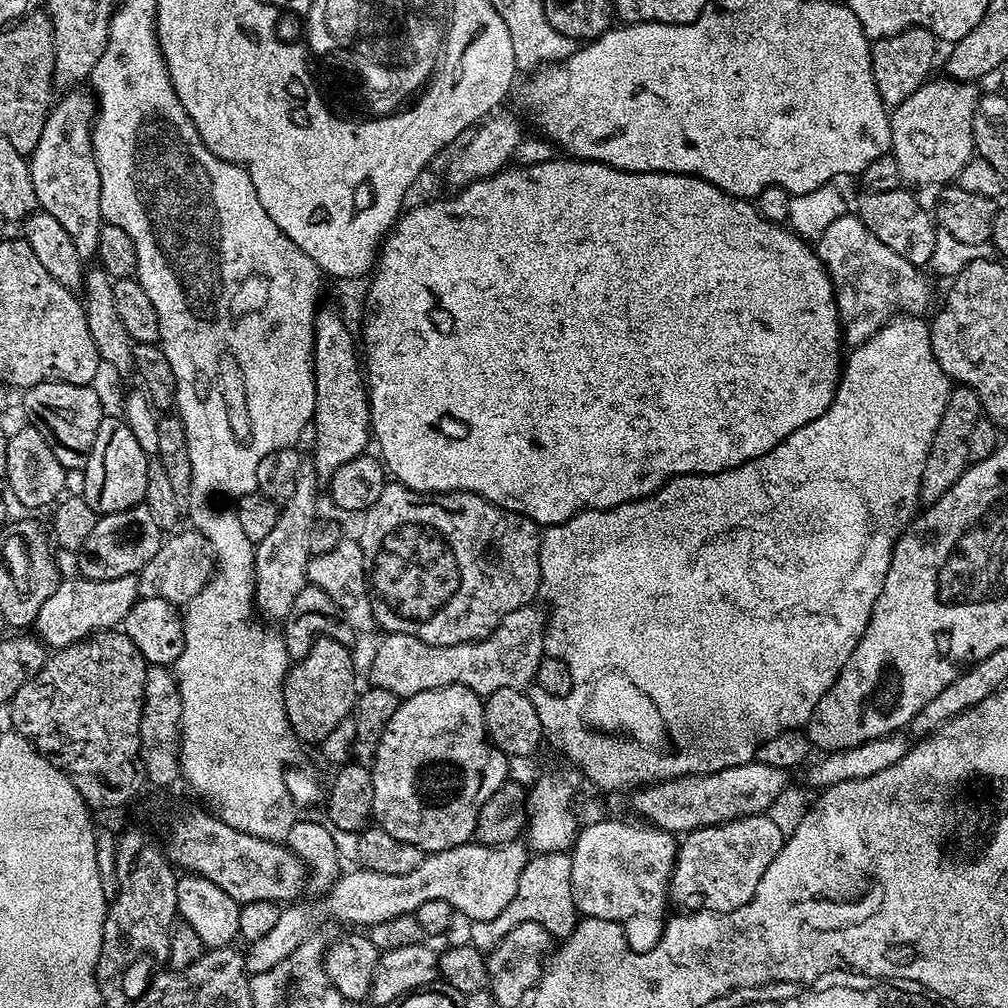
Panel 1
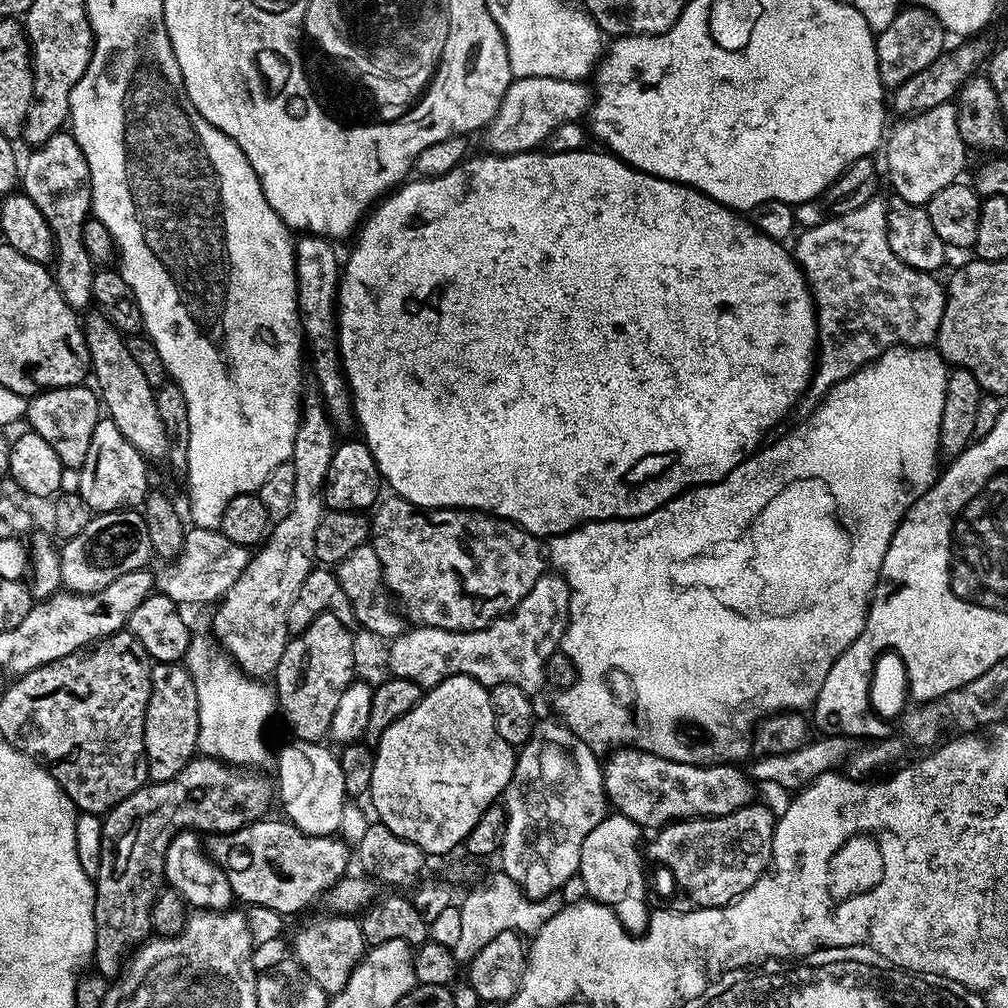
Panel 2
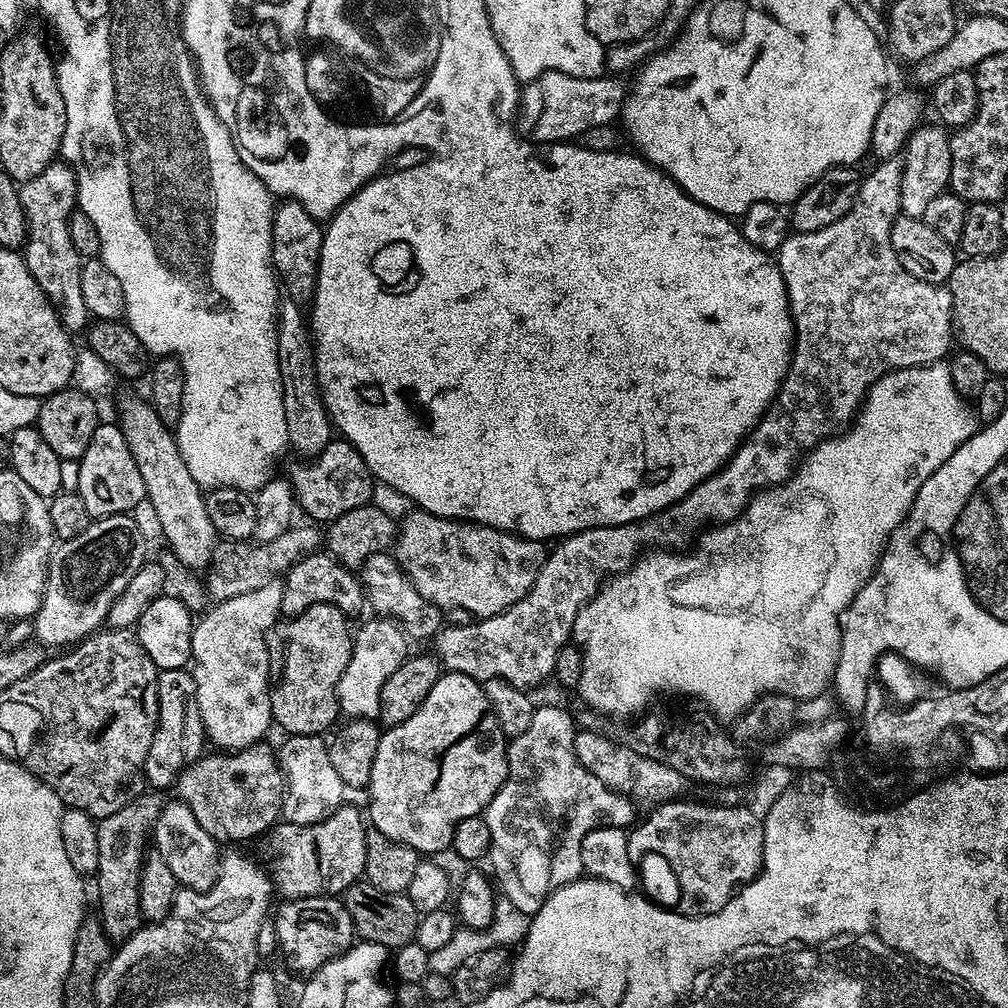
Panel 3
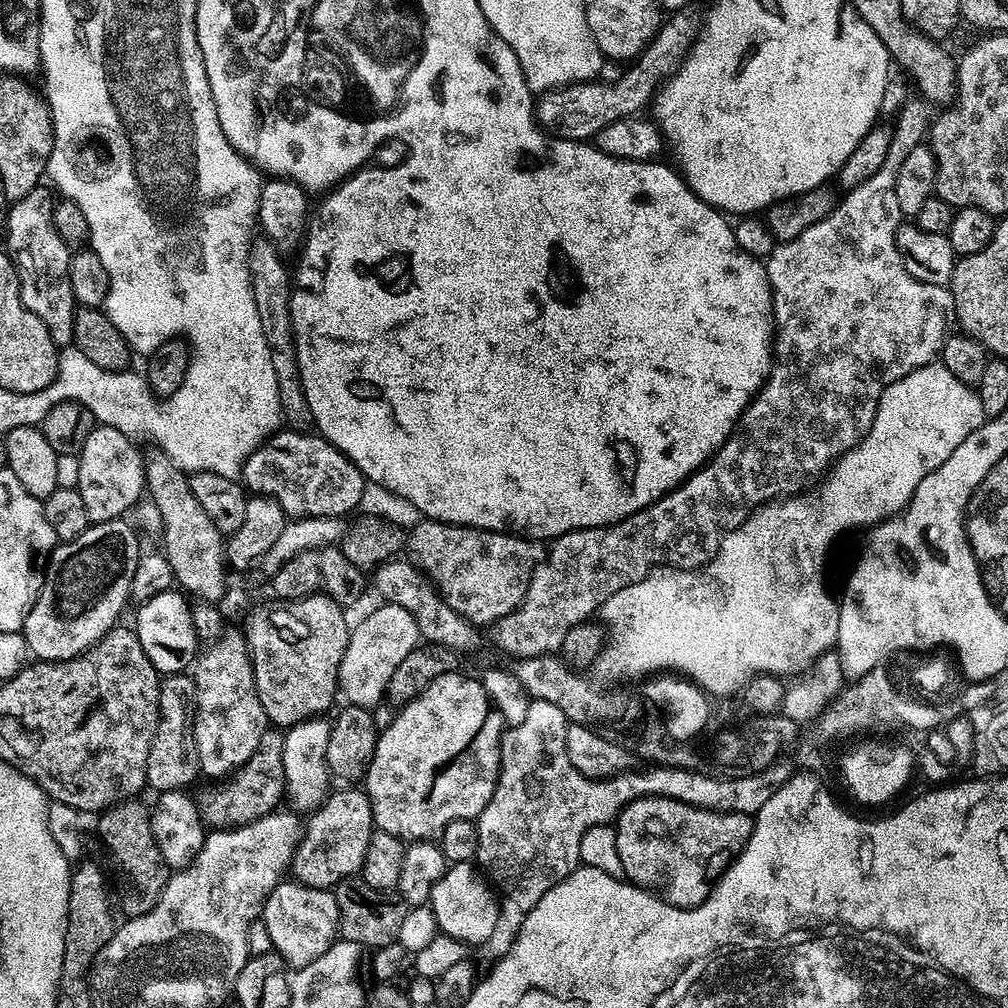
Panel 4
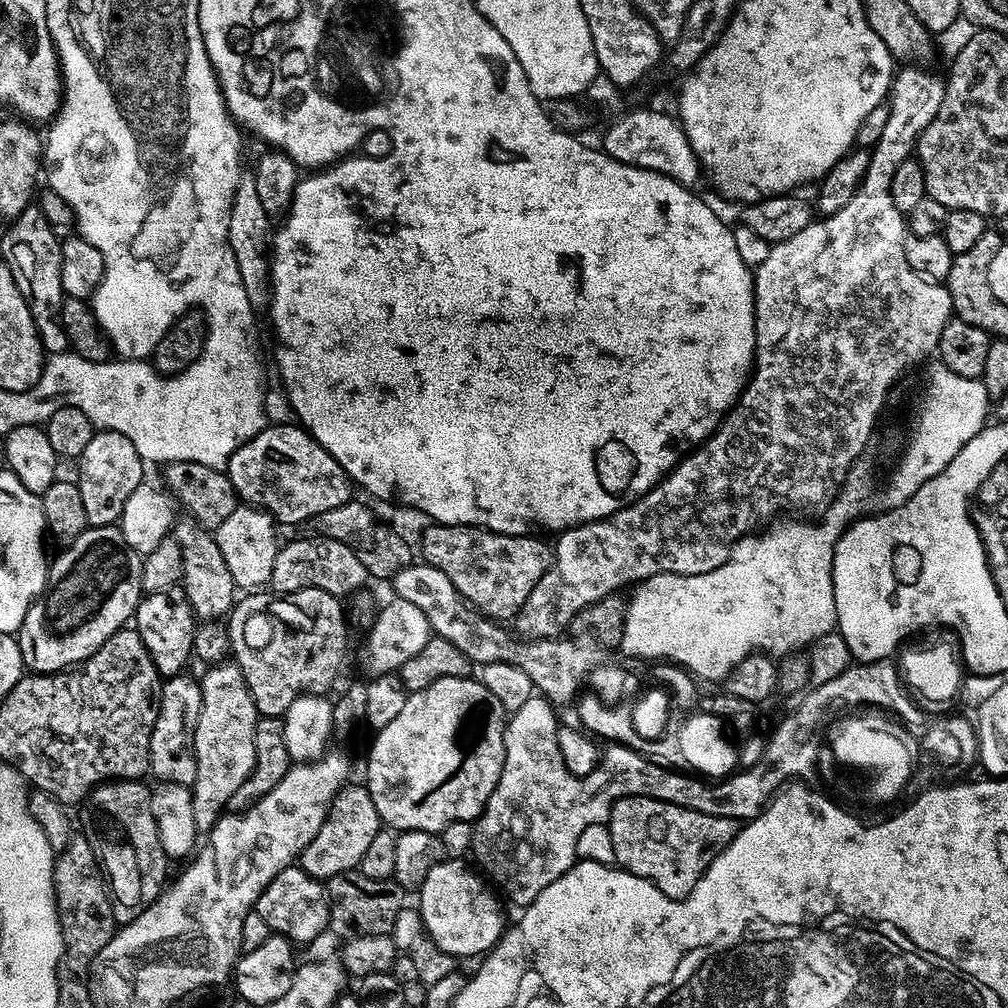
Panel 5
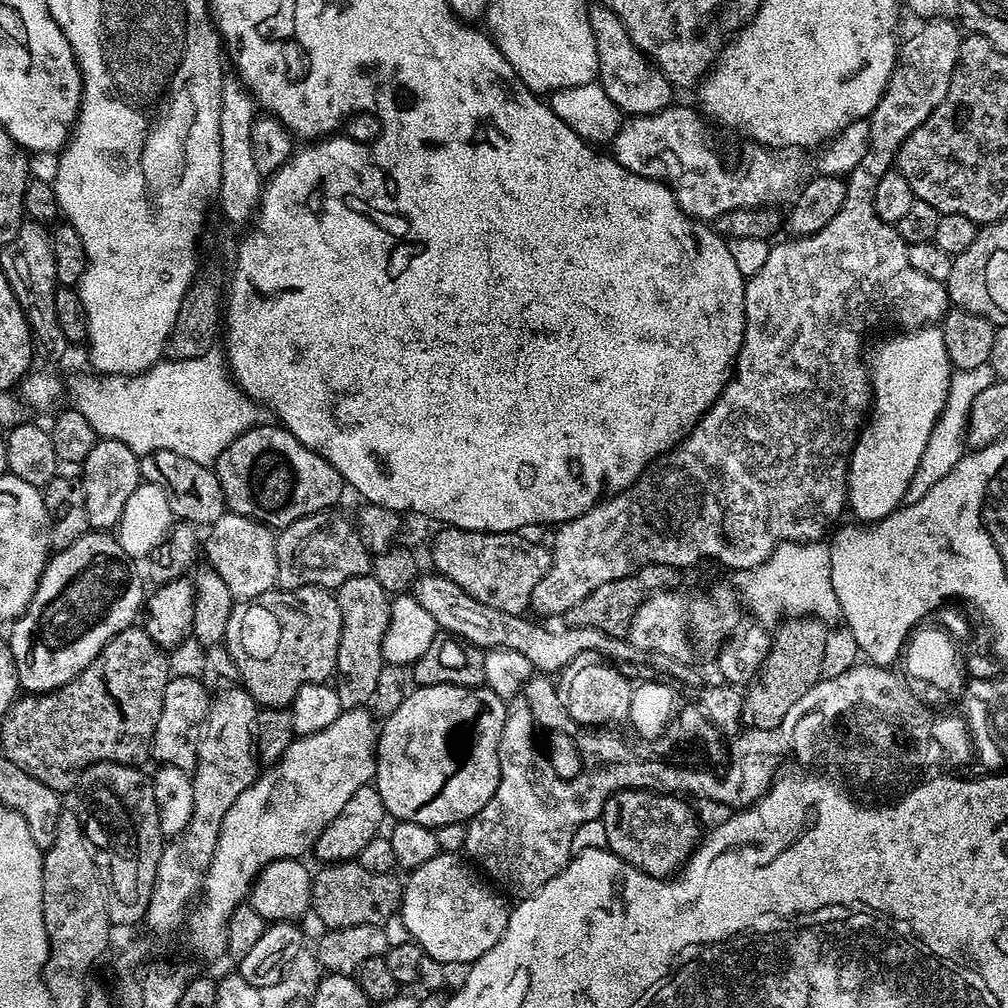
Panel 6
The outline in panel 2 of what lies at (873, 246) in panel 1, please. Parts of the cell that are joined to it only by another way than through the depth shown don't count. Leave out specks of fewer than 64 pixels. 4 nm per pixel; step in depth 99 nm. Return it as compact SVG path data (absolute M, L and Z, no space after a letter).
M868 200L866 206L858 206L858 210L825 218L818 226L805 228L795 237L796 262L808 279L812 303L816 306L818 359L814 364L810 392L817 398L824 398L835 384L850 378L859 368L874 363L886 350L897 346L922 348L931 345L942 322L945 285L941 281L939 284L933 273L911 268L894 254L894 250L890 250L889 205L883 204L882 200Z

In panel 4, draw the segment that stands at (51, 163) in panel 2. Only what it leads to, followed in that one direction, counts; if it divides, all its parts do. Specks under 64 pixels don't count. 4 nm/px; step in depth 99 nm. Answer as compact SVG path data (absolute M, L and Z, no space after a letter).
M41 186L30 190L26 198L11 201L8 210L8 245L6 251L16 267L20 279L20 297L30 310L30 314L38 314L42 318L42 326L50 330L50 338L58 346L72 344L74 338L74 318L78 307L74 298L74 286L70 286L70 262L72 252L58 238L58 230L54 230L52 211L56 205L51 187Z

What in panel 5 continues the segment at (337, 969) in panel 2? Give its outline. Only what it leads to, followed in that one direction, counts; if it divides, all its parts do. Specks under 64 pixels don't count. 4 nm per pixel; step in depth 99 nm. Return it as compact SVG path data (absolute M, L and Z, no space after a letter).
M299 866L278 873L258 898L254 911L262 914L266 926L270 926L275 935L285 936L296 946L308 944L318 939L323 932L329 931L328 893L325 885L306 874Z

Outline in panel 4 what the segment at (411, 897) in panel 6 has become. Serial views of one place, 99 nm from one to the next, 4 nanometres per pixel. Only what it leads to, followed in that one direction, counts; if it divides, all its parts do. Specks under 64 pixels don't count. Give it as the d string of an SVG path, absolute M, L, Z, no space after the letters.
M475 863L449 866L442 878L438 878L438 886L434 886L430 901L439 931L467 946L486 943L500 924L500 908L496 905L495 895L493 885L481 875Z

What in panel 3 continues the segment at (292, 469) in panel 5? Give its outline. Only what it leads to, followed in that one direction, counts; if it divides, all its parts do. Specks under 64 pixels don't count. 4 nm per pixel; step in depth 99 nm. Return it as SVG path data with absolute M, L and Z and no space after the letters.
M333 438L322 450L320 456L315 457L297 476L294 476L296 499L309 521L331 522L337 520L346 510L358 510L358 506L373 503L372 484L374 477L366 466L362 454L348 440Z

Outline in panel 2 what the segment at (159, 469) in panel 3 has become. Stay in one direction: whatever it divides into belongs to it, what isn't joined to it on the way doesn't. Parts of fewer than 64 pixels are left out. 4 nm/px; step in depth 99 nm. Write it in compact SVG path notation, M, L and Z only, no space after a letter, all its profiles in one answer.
M92 310L86 315L82 327L87 344L90 376L91 379L96 379L94 388L107 419L112 420L118 430L122 430L126 442L137 448L144 455L145 461L163 461L168 455L166 428L162 426L162 418L158 418L154 385L146 382L142 366L138 366L138 362L134 362L131 357L123 333L100 312Z

